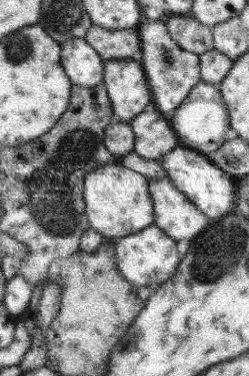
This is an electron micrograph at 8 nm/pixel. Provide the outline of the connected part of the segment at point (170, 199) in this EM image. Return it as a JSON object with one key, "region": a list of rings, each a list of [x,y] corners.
{"region":[[[167,176],[149,179],[148,188],[153,202],[153,224],[166,236],[176,241],[191,241],[210,222],[210,218],[198,210]]]}

